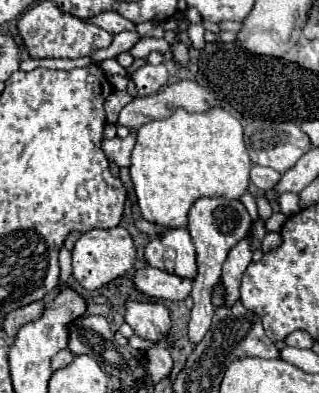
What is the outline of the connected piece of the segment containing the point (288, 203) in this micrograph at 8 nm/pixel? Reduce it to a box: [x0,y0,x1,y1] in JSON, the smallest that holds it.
[278,192,300,216]

